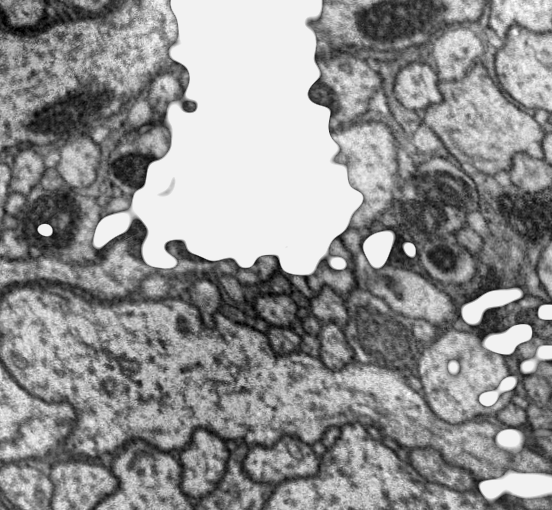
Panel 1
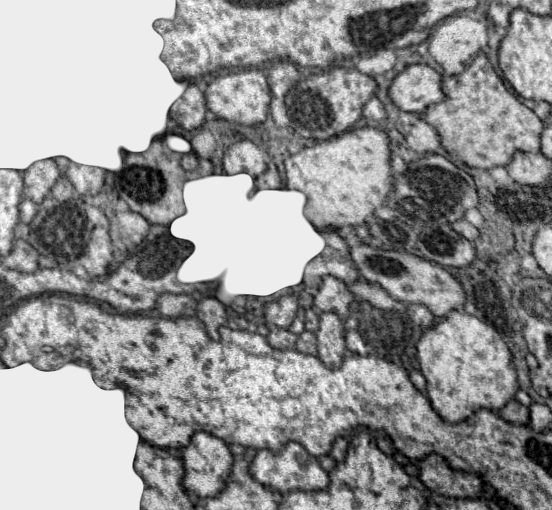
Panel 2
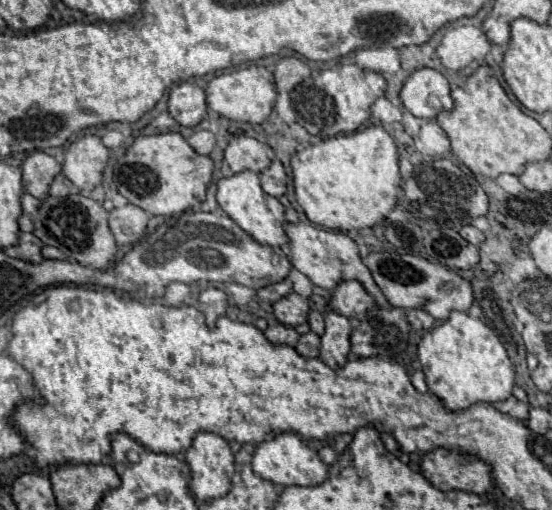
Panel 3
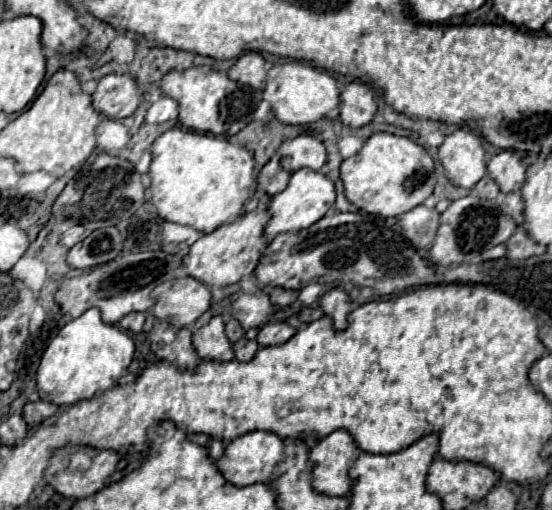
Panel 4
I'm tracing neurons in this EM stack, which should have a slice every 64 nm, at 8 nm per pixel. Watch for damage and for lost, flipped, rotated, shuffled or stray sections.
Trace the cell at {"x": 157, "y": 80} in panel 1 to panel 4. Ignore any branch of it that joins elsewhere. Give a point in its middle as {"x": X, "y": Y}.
{"x": 356, "y": 107}

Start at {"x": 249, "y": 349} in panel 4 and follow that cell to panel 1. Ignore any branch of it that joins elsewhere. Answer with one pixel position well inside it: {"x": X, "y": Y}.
{"x": 311, "y": 345}

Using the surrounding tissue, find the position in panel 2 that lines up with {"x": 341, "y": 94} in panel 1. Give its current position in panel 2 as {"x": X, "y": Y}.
{"x": 336, "y": 103}

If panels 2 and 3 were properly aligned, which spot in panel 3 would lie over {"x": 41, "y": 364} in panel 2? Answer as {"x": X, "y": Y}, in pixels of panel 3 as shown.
{"x": 49, "y": 362}

